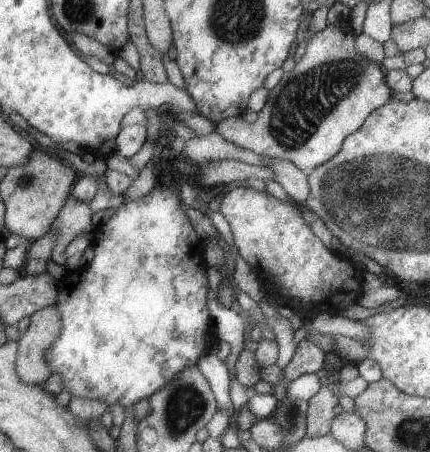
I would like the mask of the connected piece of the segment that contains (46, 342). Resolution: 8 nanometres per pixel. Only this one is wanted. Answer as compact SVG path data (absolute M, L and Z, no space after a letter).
M49 306L30 316L30 324L19 342L17 371L25 383L43 385L53 368L47 359L47 350L61 334L63 316L59 308Z

